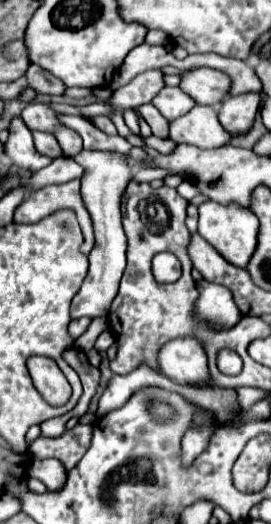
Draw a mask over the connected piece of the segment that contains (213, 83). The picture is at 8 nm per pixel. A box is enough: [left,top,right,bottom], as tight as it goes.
[180,67,230,105]

